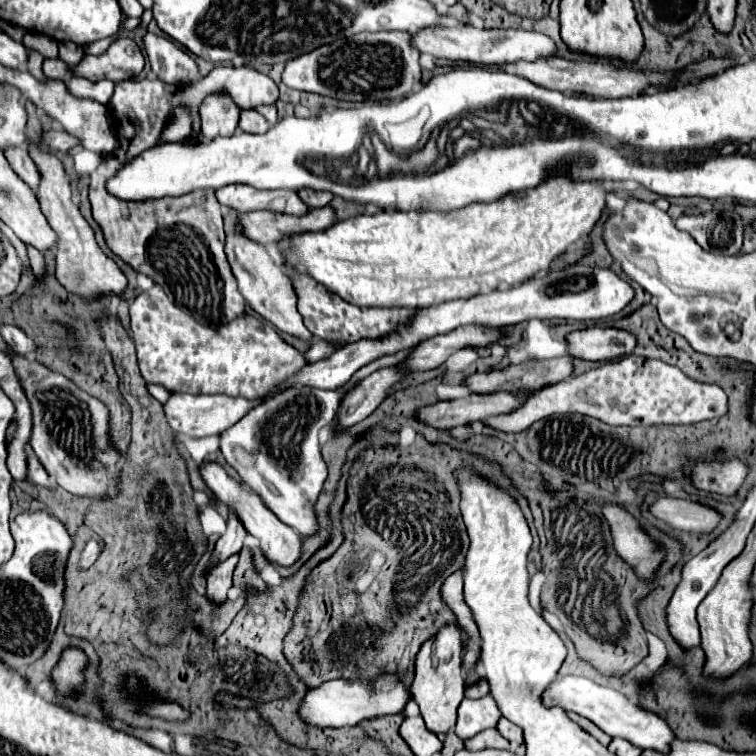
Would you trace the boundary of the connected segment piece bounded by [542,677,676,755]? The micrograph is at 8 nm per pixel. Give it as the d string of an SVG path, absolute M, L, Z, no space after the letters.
M562 677L556 679L556 683L552 683L546 689L546 695L542 695L542 699L546 701L546 705L560 705L566 711L574 711L590 721L594 721L602 731L606 731L612 737L622 737L626 741L630 741L636 747L642 749L654 749L660 751L664 755L670 753L672 743L676 741L676 735L672 731L672 727L656 713L642 709L640 705L634 705L626 695L610 689L610 687L602 687L590 679L584 677Z

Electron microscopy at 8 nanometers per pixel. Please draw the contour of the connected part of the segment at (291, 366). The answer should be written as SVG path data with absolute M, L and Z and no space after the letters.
M160 285L132 301L130 319L142 377L148 383L166 387L170 393L260 399L308 365L304 353L288 345L262 317L244 313L228 325L212 329L180 311Z

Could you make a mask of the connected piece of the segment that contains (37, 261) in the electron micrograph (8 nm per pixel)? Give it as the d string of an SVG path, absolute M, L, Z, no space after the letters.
M26 245L26 253L28 253L30 265L34 269L34 275L42 275L42 271L44 271L44 257L42 257L42 253L36 247L30 247L30 245Z

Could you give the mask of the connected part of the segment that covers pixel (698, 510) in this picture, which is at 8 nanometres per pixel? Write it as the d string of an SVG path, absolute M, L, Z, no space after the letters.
M658 497L648 511L664 521L668 527L678 529L678 531L688 531L694 535L704 535L712 533L720 525L720 511L714 507L708 507L700 501L690 501L690 499L676 499L676 497Z

